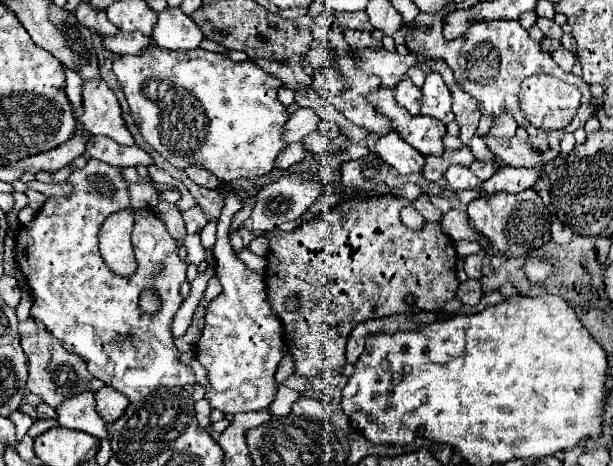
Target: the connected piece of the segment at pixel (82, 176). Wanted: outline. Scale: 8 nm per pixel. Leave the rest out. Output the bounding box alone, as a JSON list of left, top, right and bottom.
[16,160,196,402]

